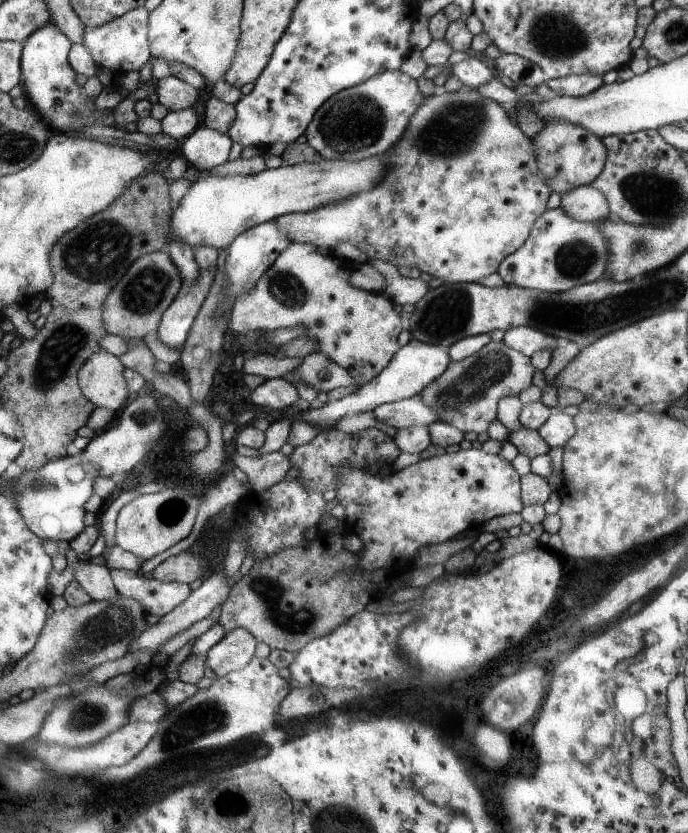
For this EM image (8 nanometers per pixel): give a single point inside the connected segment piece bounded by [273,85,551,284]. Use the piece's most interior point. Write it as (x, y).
(460, 190)

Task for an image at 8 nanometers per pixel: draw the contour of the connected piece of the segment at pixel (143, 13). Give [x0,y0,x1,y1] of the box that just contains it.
[84,7,152,80]

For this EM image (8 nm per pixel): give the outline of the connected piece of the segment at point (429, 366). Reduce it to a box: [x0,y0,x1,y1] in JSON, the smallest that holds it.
[299,339,450,431]

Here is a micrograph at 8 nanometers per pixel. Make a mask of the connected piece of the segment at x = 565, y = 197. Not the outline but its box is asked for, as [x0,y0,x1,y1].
[558,185,609,221]

